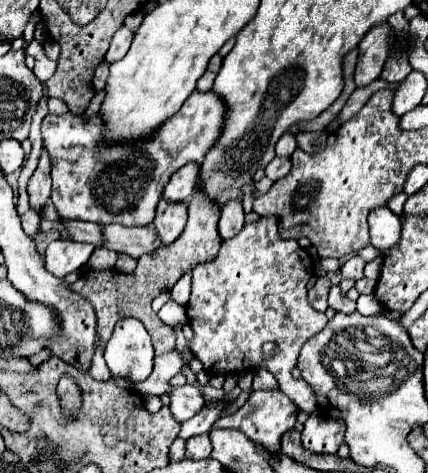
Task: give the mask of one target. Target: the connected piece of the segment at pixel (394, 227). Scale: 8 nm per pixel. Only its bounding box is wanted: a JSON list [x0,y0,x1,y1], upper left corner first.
[369,207,401,255]

